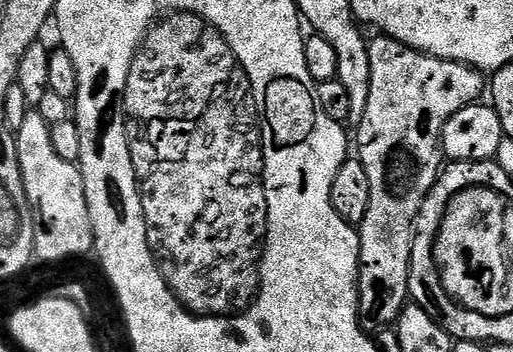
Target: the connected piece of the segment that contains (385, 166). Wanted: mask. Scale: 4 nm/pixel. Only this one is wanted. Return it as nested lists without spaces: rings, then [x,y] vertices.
[[[377,36],[369,42],[371,56],[371,96],[367,96],[367,112],[355,128],[355,150],[363,168],[367,168],[367,180],[371,180],[371,204],[367,204],[367,216],[359,224],[361,236],[361,271],[357,277],[359,292],[359,321],[366,331],[381,332],[392,327],[401,315],[401,309],[410,301],[409,265],[413,251],[415,220],[423,208],[423,202],[431,192],[443,169],[441,131],[464,106],[474,105],[481,93],[486,93],[487,78],[480,70],[420,54],[399,40]]]

